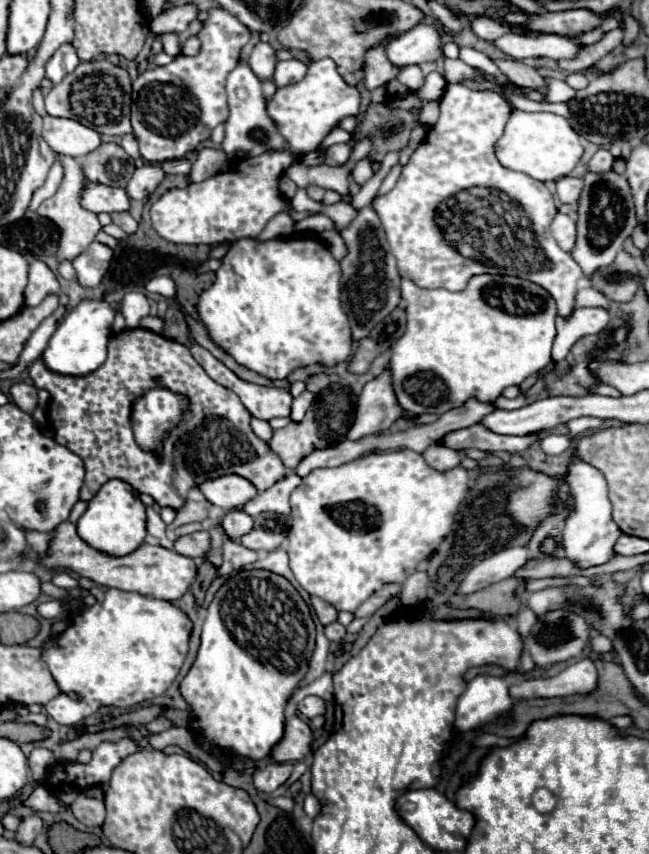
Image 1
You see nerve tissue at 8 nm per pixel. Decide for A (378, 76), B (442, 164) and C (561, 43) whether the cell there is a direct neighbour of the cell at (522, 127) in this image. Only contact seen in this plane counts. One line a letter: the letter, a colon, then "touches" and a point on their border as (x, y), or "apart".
A: apart
B: touches (508, 167)
C: apart

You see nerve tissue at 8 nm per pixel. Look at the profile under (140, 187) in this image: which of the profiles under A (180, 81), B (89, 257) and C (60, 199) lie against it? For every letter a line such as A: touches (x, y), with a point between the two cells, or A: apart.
A: touches (153, 163)
B: apart
C: apart

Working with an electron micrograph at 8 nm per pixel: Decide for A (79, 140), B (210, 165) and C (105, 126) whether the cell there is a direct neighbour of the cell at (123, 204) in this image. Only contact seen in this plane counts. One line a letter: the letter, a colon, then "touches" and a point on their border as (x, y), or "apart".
A: apart
B: apart
C: apart

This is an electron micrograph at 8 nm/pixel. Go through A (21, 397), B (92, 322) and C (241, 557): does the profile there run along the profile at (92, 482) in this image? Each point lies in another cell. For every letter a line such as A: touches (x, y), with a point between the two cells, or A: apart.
A: touches (33, 385)
B: touches (73, 375)
C: apart

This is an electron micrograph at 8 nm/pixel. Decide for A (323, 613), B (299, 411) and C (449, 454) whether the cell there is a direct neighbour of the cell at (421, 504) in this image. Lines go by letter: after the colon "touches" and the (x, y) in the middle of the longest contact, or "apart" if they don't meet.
A: touches (325, 601)
B: apart
C: touches (434, 467)

